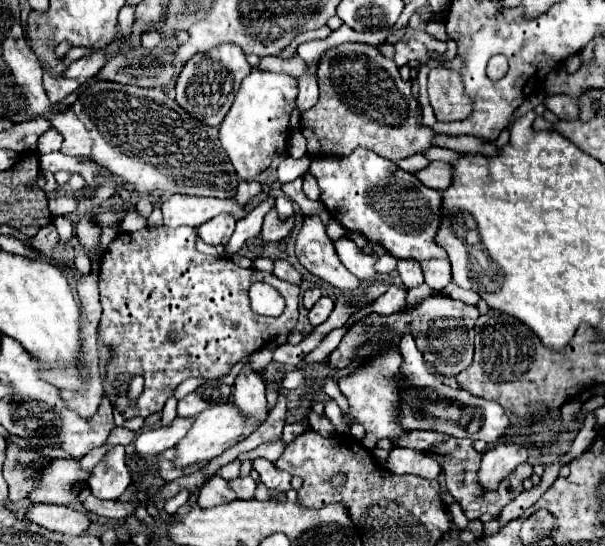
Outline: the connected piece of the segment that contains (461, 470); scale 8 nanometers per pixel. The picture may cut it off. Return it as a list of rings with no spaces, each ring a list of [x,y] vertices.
[[[449,438],[445,442],[439,442],[435,446],[431,446],[429,450],[425,450],[427,456],[431,456],[433,460],[439,462],[443,474],[445,474],[445,486],[451,492],[451,496],[461,504],[465,516],[469,520],[479,518],[481,514],[489,512],[489,514],[499,514],[519,492],[523,492],[523,480],[527,476],[533,474],[531,464],[519,464],[519,468],[515,468],[515,472],[511,472],[497,490],[485,490],[481,488],[479,482],[475,482],[475,464],[481,462],[481,454],[473,450],[473,442],[467,438]]]

